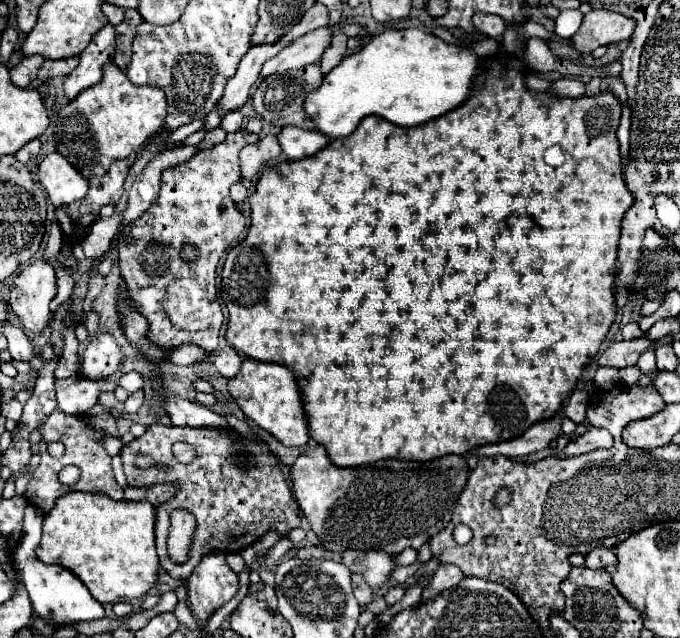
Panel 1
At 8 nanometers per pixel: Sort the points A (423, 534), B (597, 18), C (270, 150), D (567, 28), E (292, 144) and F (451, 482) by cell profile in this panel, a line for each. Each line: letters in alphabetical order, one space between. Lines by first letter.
A F
B
C
D
E

